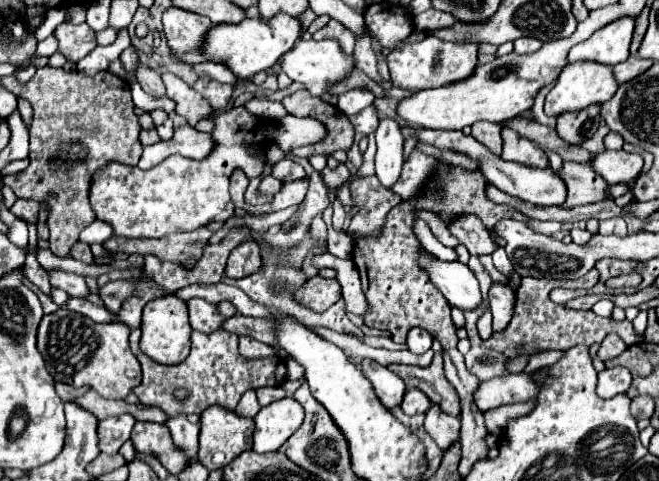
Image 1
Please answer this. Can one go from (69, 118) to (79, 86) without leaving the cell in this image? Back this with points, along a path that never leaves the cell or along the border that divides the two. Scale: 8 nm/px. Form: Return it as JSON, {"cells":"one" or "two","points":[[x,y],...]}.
{"cells":"one","points":[[71,102]]}

